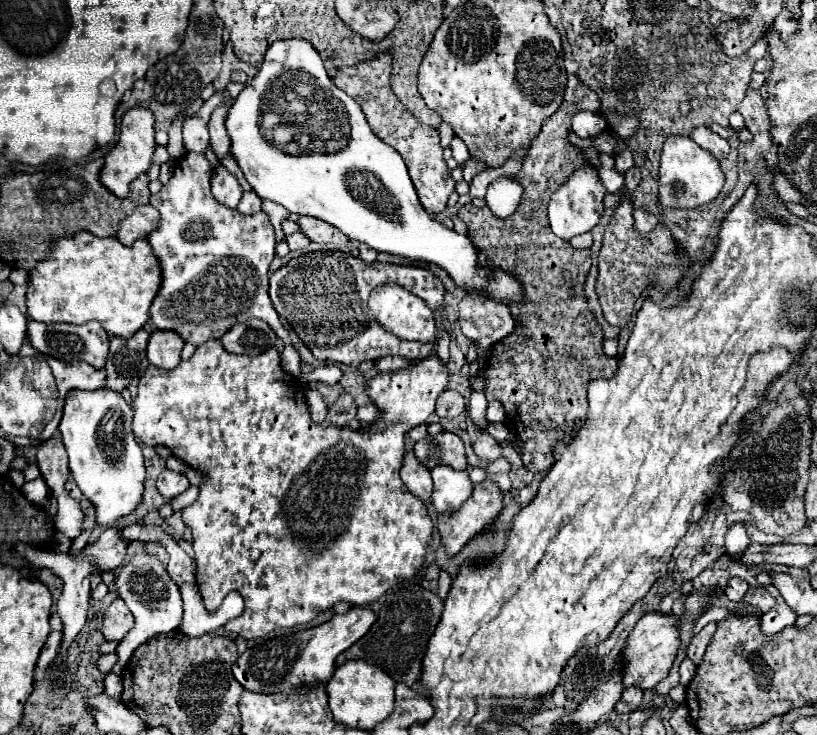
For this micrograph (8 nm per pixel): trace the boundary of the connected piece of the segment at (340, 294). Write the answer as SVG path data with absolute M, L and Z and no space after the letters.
M340 250L308 252L292 258L286 266L272 272L270 300L278 316L288 320L292 330L318 360L358 366L364 360L376 360L382 356L402 356L412 362L430 356L432 344L406 342L376 326L368 308L368 298L380 284L398 284L420 296L432 310L440 308L444 300L442 282L438 282L438 278L426 268L382 262L366 264Z

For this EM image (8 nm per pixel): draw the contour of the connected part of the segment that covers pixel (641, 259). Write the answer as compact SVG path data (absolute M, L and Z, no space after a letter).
M624 198L624 202L616 208L610 224L606 226L602 248L600 248L600 260L598 260L596 294L600 298L606 320L620 328L626 326L626 322L630 320L638 296L650 282L656 282L666 292L682 278L682 272L688 266L688 260L676 254L676 242L666 226L658 224L654 232L642 238L634 232L632 224L634 224L632 204L628 198Z

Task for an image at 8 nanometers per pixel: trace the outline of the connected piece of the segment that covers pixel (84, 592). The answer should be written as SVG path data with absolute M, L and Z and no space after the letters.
M18 544L16 550L24 558L28 558L30 564L40 566L40 568L50 568L64 582L64 590L62 590L62 594L58 598L58 614L60 614L60 618L64 622L64 640L62 640L62 648L60 648L58 658L56 658L56 662L60 662L60 660L64 660L66 648L74 640L76 632L80 632L86 623L88 608L90 608L90 592L92 592L90 590L90 576L98 574L100 570L98 570L98 566L94 564L94 560L90 556L84 558L84 560L74 560L74 558L70 558L70 554L62 554L62 552L36 552L36 548L24 548L24 544Z

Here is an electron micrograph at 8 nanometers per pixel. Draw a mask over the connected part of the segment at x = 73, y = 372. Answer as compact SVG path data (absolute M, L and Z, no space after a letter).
M50 358L48 360L52 374L56 378L56 386L58 386L58 412L54 416L54 420L48 424L48 436L56 430L58 422L60 422L60 414L62 414L62 404L64 398L68 394L68 390L72 388L84 388L84 390L96 390L96 388L104 388L106 384L106 370L100 368L92 368L86 362L76 362L76 366L62 366L62 362Z

